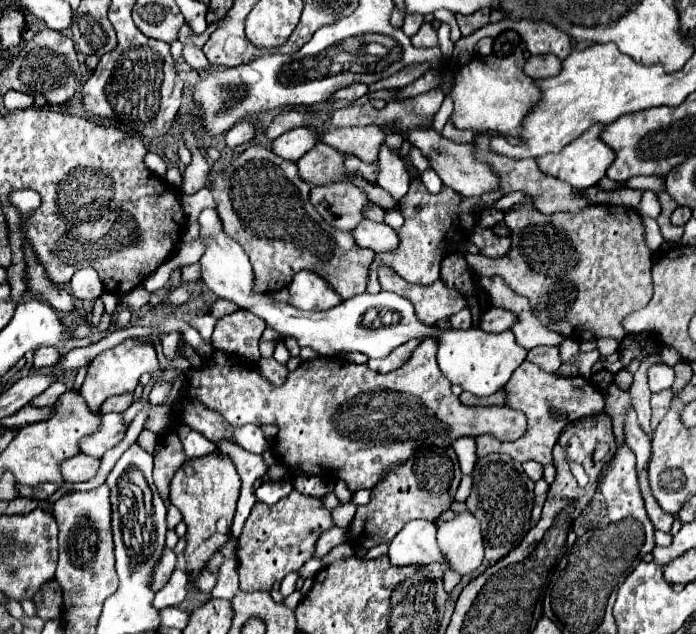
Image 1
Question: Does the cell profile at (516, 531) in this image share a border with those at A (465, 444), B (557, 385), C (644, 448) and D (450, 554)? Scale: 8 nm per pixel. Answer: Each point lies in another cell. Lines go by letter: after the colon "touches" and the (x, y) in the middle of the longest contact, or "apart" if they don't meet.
A: touches (474, 465)
B: touches (501, 453)
C: apart
D: touches (481, 532)

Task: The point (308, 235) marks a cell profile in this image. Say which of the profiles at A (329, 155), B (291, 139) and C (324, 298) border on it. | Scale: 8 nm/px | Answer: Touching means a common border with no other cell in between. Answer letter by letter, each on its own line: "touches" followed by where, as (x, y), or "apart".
A: touches (300, 177)
B: touches (280, 157)
C: touches (321, 277)

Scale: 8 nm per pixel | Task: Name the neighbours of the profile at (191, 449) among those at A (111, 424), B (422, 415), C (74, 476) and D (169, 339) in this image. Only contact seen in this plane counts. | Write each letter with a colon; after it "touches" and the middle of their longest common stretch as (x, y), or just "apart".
A: apart
B: touches (181, 442)
C: apart
D: apart

